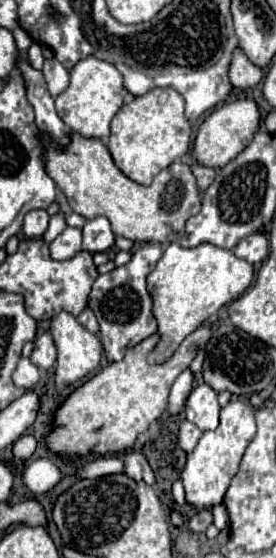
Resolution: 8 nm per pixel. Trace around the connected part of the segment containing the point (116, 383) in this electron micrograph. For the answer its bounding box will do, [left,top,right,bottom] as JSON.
[47,323,211,457]

